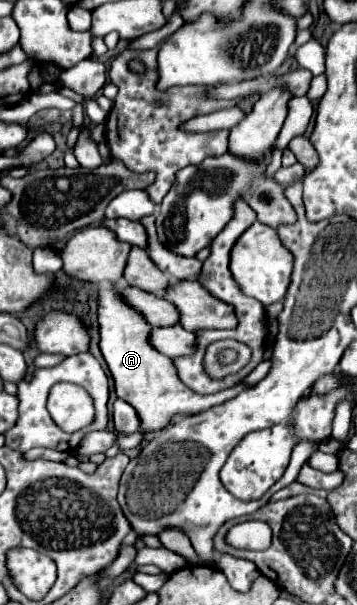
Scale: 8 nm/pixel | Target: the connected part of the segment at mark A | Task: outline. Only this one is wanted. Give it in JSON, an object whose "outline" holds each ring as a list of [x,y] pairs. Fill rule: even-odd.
{"outline":[[[113,283],[99,285],[99,299],[97,299],[97,323],[99,323],[99,347],[105,357],[105,363],[113,375],[117,397],[131,403],[141,417],[143,431],[159,431],[169,425],[173,415],[195,415],[213,405],[221,405],[227,399],[235,397],[239,391],[251,386],[238,384],[229,391],[221,391],[215,395],[199,395],[191,391],[177,375],[173,359],[155,351],[151,347],[149,337],[153,327],[145,321],[145,317],[131,309],[129,303],[119,295]]]}

